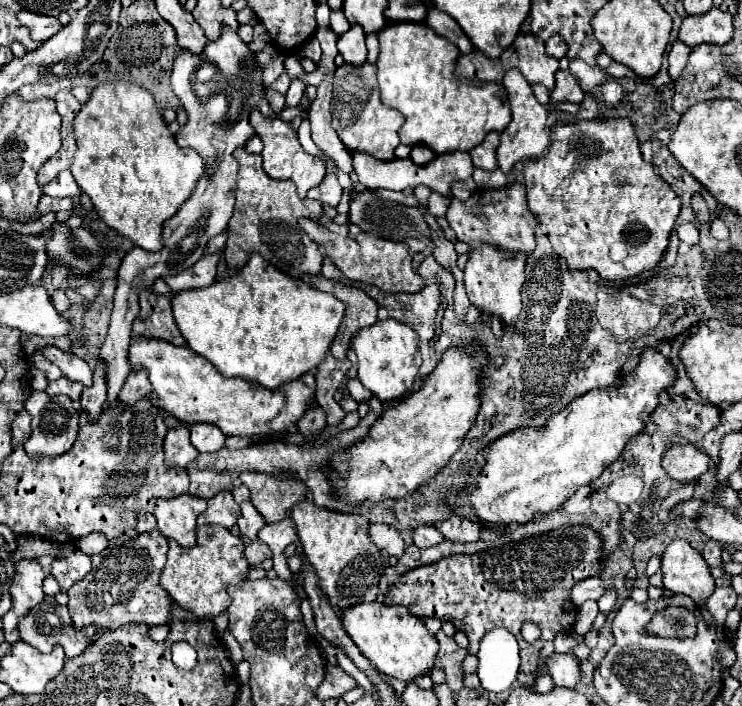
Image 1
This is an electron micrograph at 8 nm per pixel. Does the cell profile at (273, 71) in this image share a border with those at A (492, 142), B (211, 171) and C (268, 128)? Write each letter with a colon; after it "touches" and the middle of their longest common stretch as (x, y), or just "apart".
A: apart
B: touches (260, 69)
C: apart

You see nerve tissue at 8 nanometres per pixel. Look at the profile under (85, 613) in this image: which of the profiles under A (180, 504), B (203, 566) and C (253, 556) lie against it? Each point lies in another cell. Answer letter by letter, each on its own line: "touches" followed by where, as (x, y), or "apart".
A: touches (161, 533)
B: touches (162, 572)
C: apart

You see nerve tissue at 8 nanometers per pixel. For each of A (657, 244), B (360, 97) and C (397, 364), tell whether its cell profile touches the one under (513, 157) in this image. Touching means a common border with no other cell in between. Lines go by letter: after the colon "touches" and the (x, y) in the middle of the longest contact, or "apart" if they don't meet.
A: touches (545, 149)
B: apart
C: apart

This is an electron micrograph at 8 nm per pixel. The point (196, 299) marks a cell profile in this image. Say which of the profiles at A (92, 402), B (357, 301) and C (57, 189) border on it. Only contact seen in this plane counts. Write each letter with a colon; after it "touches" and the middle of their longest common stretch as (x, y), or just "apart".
A: apart
B: touches (336, 299)
C: apart

